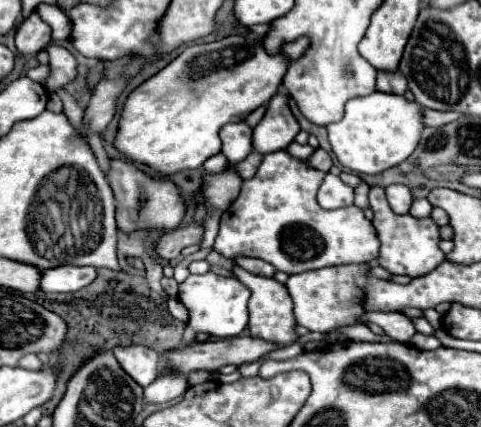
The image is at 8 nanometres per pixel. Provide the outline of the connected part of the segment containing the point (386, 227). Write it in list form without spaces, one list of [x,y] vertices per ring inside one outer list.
[[[371,186],[369,190],[369,204],[373,208],[373,226],[381,240],[381,252],[379,252],[379,264],[387,268],[393,274],[407,274],[407,276],[423,276],[437,268],[445,254],[439,248],[441,236],[439,226],[431,216],[427,218],[413,218],[411,214],[395,214],[387,202],[385,188]]]

